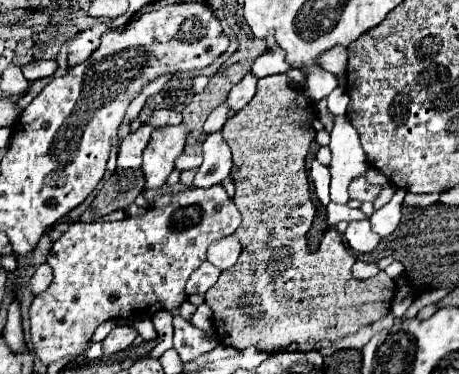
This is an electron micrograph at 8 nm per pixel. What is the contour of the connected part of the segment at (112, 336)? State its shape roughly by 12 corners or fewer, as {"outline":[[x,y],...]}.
{"outline":[[117,326],[101,342],[103,356],[131,346],[137,330]]}

